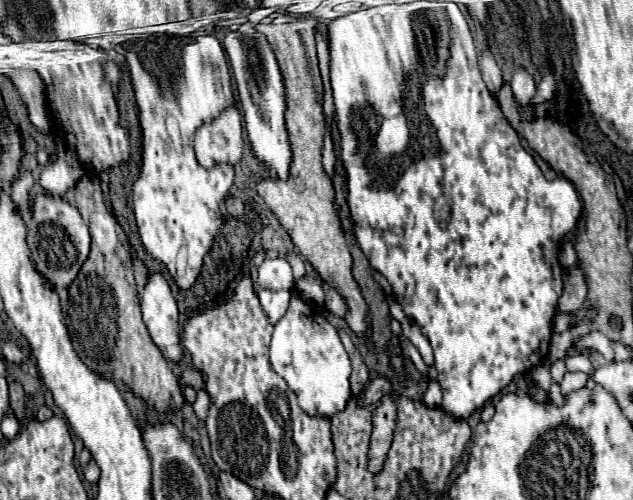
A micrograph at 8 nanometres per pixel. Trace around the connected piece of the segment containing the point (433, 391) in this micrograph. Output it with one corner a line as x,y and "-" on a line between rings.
428,381
428,391
424,393
424,403
428,405
428,407
438,407
440,403
442,403
442,389
440,389
440,385
436,383
436,381

